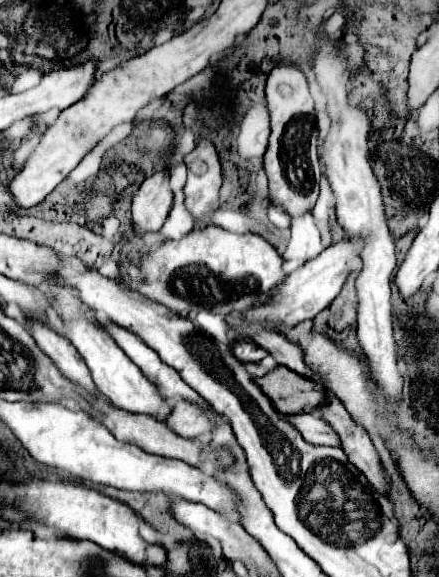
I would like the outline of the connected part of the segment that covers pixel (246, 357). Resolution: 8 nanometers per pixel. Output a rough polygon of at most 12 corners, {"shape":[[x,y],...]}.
{"shape":[[234,342],[232,352],[244,364],[260,362],[268,352],[256,342]]}

